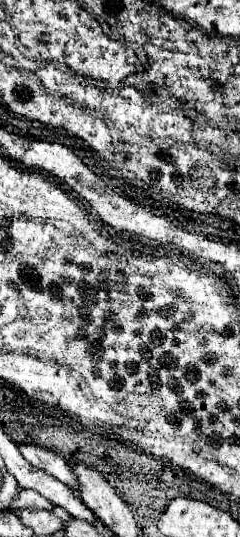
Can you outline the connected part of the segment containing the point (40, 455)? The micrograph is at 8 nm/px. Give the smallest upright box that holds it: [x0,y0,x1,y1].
[16,443,76,487]

